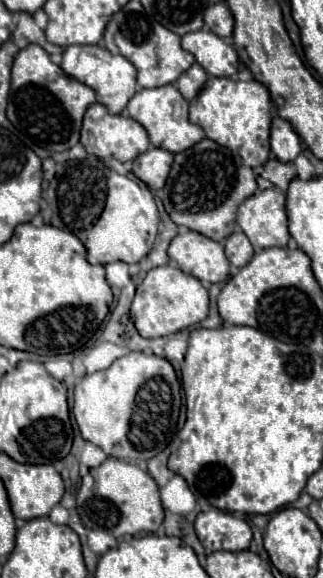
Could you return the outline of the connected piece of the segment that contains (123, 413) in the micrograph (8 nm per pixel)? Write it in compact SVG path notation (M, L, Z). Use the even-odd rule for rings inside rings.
M129 351L105 371L85 375L75 385L73 415L85 441L101 447L109 457L139 461L161 453L177 431L181 385L171 363L157 355Z

